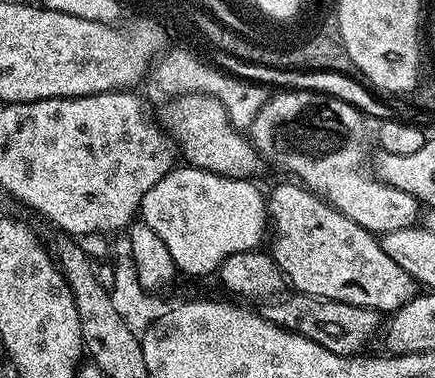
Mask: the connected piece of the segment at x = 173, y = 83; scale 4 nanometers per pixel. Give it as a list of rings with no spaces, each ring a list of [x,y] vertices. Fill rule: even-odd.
[[[175,49],[172,53],[164,52],[154,62],[150,70],[150,80],[155,80],[155,85],[161,92],[167,93],[168,98],[182,97],[184,93],[204,93],[217,99],[225,107],[227,118],[232,127],[240,131],[250,130],[253,119],[257,119],[257,111],[266,103],[269,90],[255,81],[242,81],[231,73],[222,73],[211,65],[206,65],[199,57],[186,53],[183,49]]]

